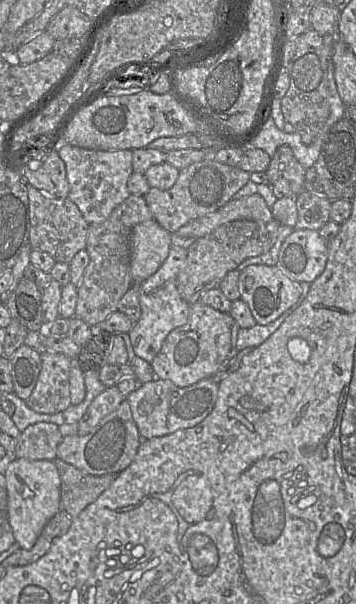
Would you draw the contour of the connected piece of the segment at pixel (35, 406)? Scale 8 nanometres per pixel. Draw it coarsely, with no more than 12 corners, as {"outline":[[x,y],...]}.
{"outline":[[44,351],[29,408],[54,414],[70,407],[71,359]]}

